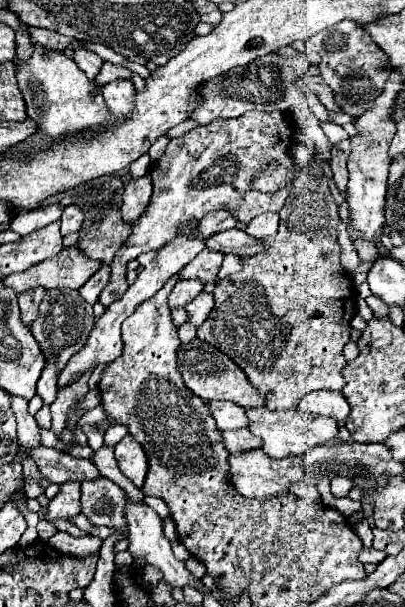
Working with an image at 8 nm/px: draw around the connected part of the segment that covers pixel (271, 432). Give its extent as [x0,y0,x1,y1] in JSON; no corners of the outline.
[246,408,338,458]

